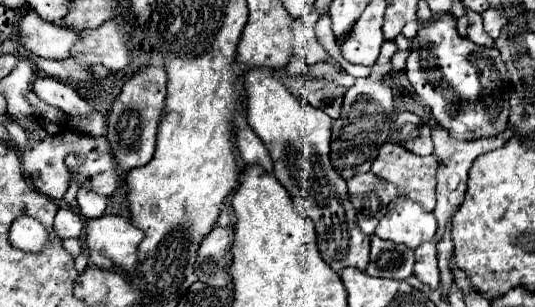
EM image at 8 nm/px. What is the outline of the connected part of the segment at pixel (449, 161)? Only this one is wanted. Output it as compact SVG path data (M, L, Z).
M435 126L433 128L433 142L435 142L435 154L441 160L439 168L437 168L437 206L433 210L433 214L437 216L439 222L439 230L437 230L437 240L441 240L441 234L445 234L445 226L451 222L453 214L459 210L459 206L465 200L465 190L467 190L467 172L473 164L473 160L477 156L481 156L483 152L491 152L495 148L501 148L501 144L505 142L505 138L511 138L515 129L507 128L503 134L495 134L493 138L475 138L469 142L461 142L457 138L453 138L449 134L449 130L445 130L443 126Z

